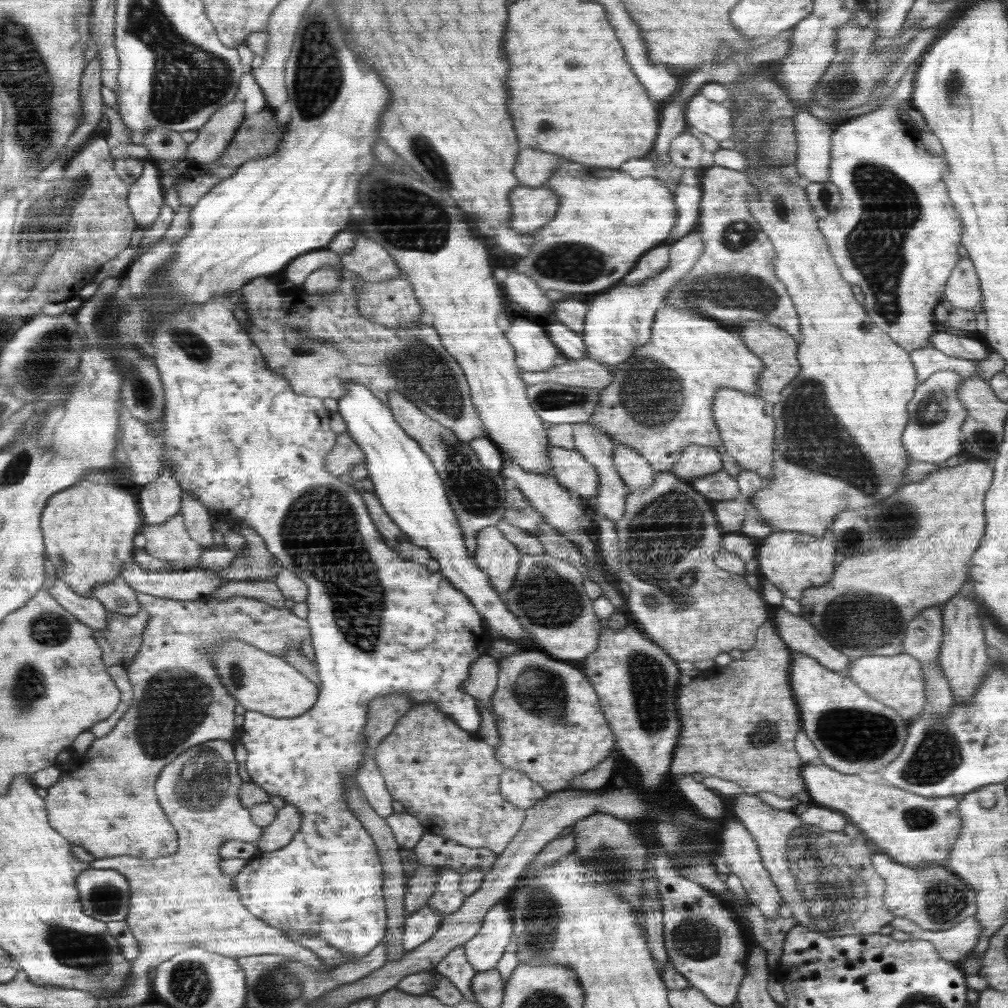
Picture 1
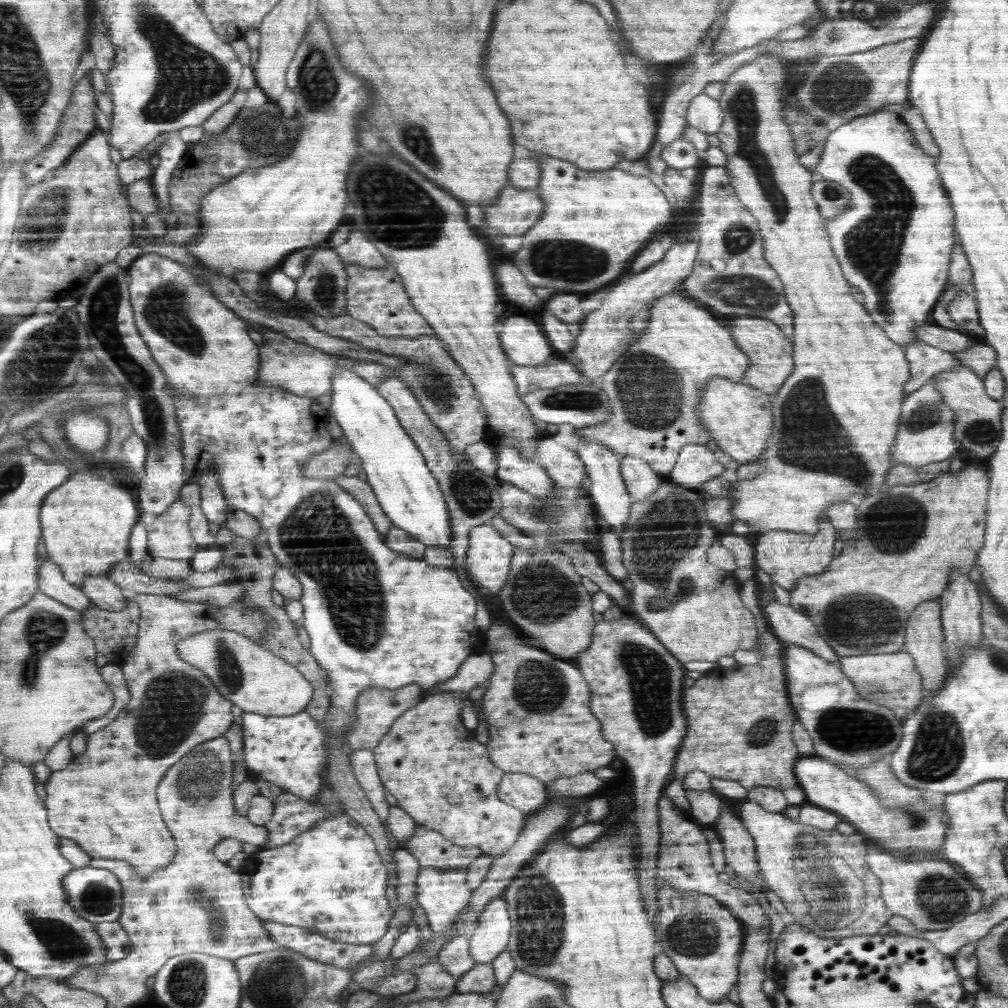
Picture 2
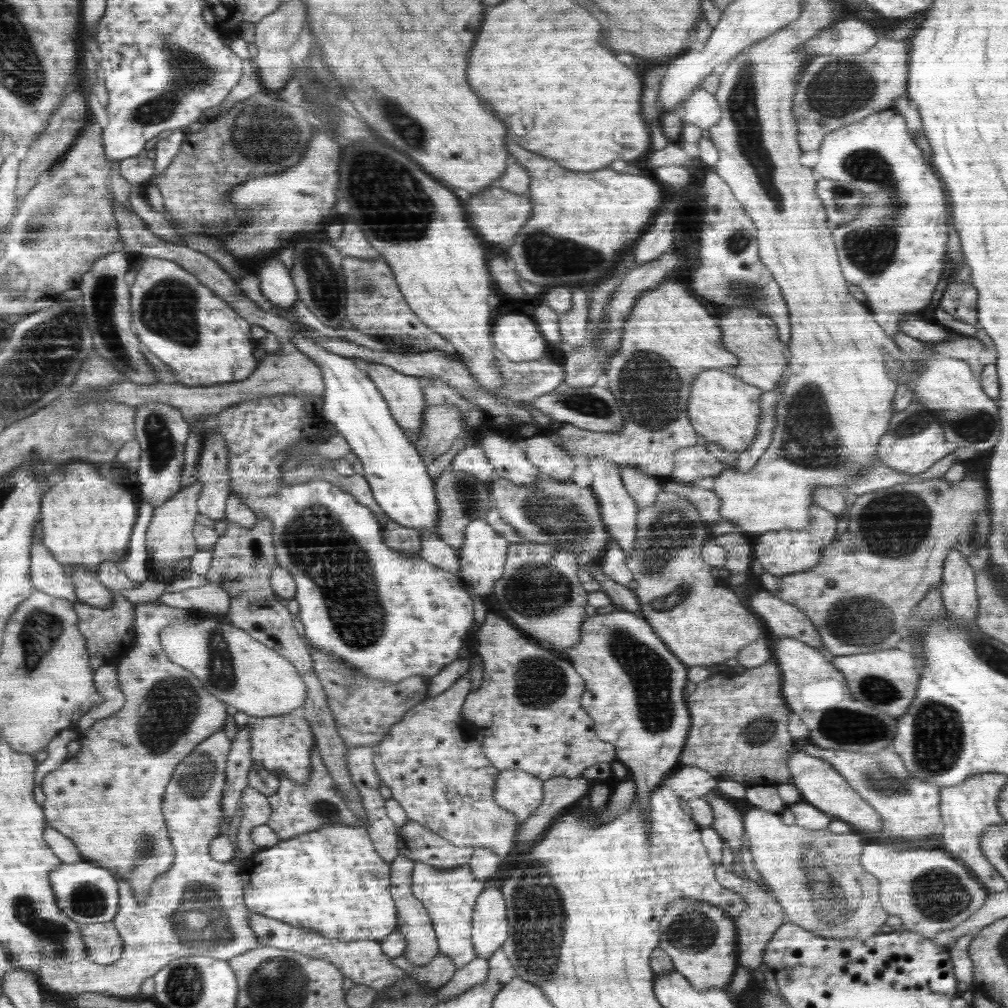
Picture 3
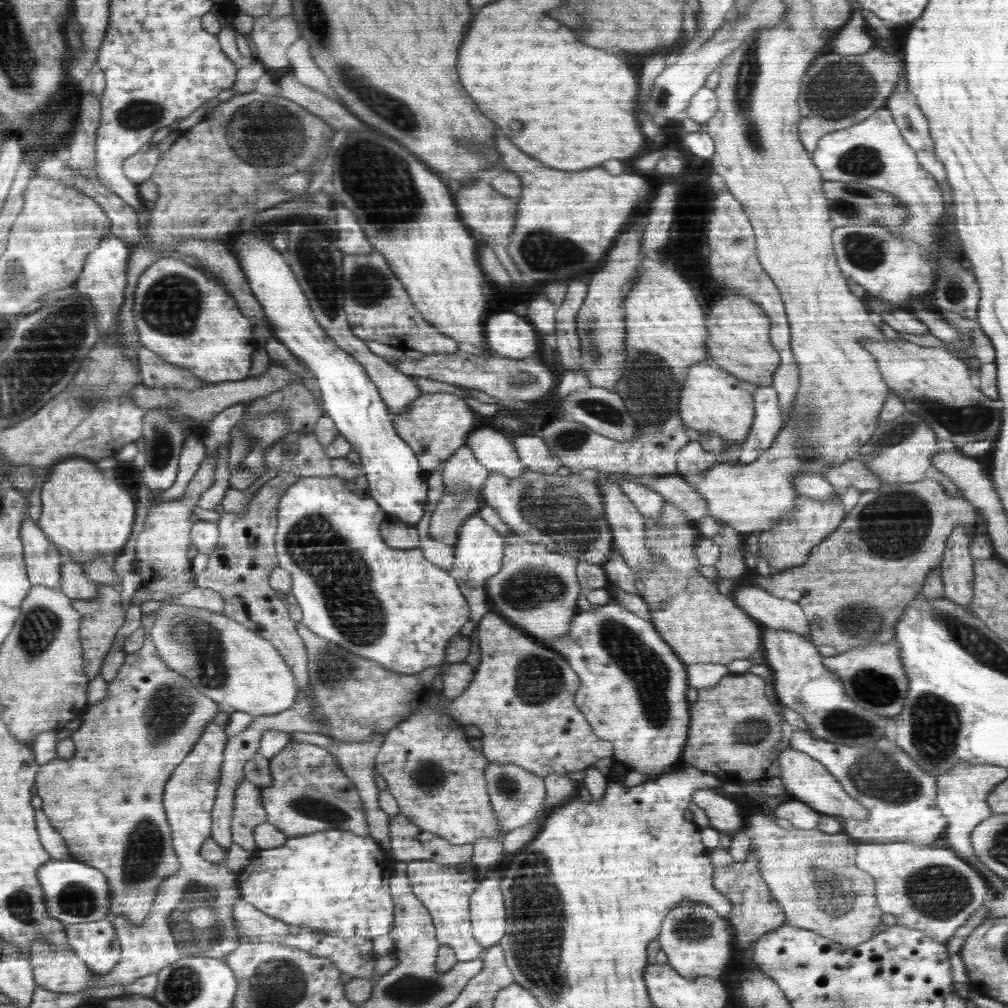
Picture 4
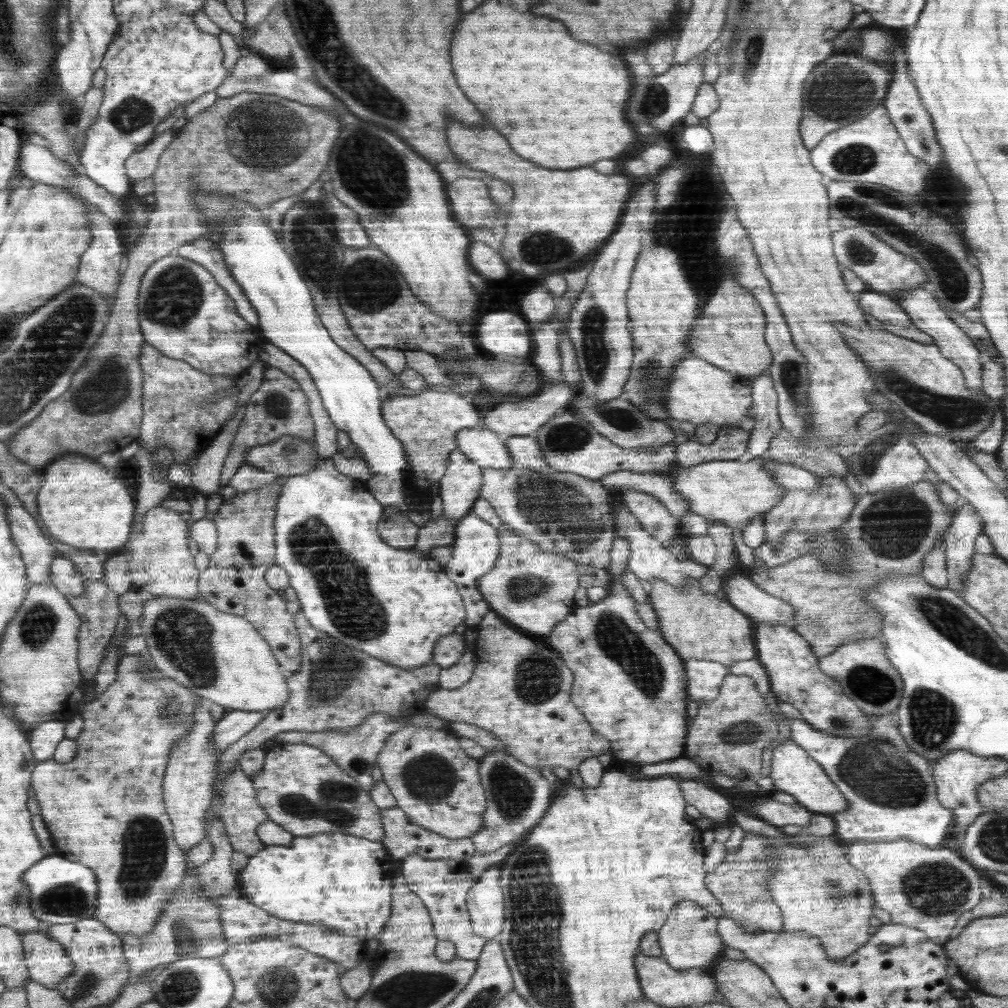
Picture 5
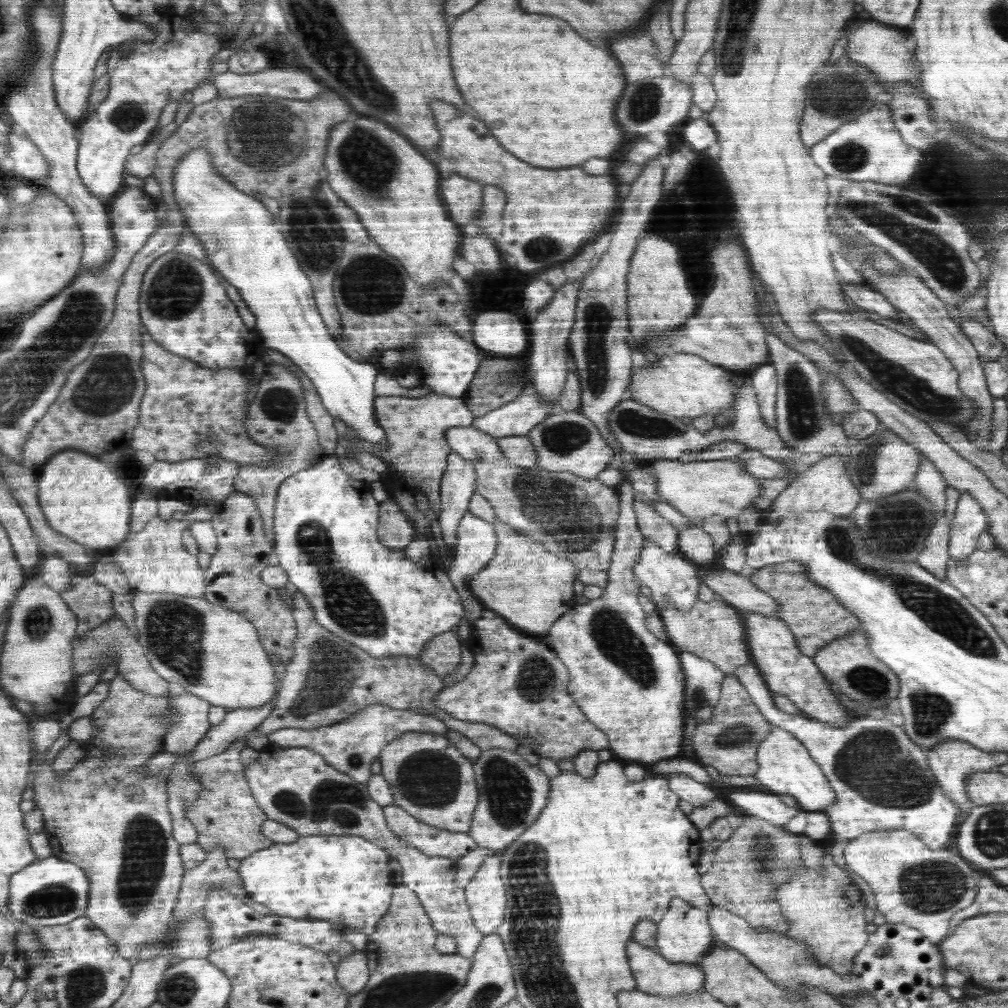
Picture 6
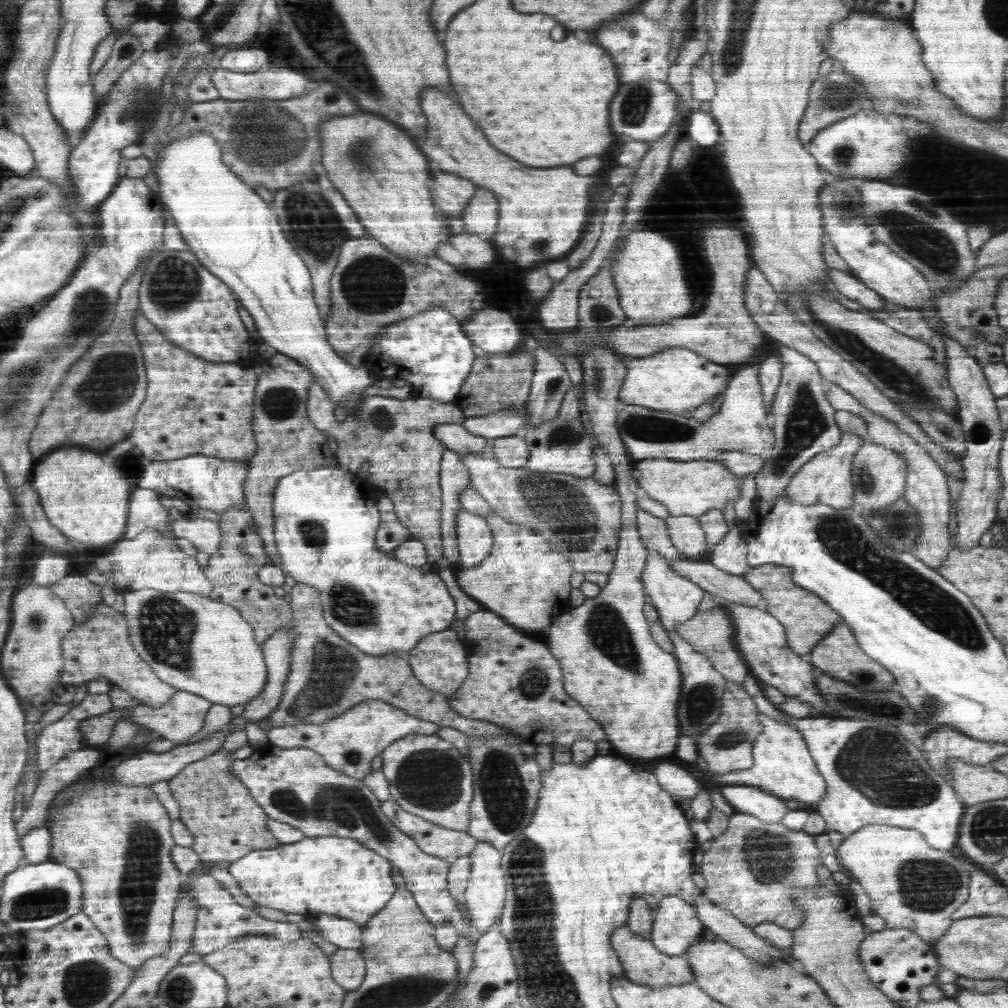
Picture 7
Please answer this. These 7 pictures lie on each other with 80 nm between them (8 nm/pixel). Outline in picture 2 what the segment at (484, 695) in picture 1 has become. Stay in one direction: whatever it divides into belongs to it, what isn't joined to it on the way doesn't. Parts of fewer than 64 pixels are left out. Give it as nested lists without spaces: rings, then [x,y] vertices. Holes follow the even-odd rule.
[[[488,653],[472,654],[458,668],[454,678],[440,682],[429,690],[429,694],[437,692],[464,691],[466,694],[476,685],[487,687],[494,674],[494,663]]]

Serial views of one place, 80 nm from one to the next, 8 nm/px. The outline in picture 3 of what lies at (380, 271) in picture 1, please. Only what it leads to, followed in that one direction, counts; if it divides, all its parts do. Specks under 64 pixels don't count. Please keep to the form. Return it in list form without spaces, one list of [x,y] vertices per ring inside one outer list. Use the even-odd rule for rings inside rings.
[[[340,220],[342,224],[342,234],[334,246],[338,248],[338,252],[346,258],[362,258],[362,260],[374,260],[381,255],[379,252],[372,248],[368,239],[362,234],[362,230],[352,222],[352,220]]]

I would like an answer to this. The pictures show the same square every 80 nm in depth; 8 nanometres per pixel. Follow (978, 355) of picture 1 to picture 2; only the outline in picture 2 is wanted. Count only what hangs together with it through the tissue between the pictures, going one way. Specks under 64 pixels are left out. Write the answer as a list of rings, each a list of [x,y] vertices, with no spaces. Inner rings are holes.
[[[933,323],[925,327],[918,327],[916,333],[918,340],[952,354],[963,351],[974,343],[974,340],[970,339],[968,334],[964,332],[961,333]]]

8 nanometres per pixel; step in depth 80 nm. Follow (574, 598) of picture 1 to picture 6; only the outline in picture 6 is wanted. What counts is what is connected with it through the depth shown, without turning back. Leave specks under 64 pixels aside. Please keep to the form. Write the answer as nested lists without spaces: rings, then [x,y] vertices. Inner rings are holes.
[[[498,518],[493,524],[498,540],[496,555],[484,570],[472,576],[468,588],[482,602],[486,610],[489,609],[498,616],[504,617],[505,620],[510,620],[510,623],[515,624],[515,627],[523,630],[528,628],[531,634],[546,633],[552,624],[573,611],[576,606],[576,602],[574,602],[576,568],[569,559],[558,558],[557,553],[550,552],[540,540],[531,534],[516,531]]]

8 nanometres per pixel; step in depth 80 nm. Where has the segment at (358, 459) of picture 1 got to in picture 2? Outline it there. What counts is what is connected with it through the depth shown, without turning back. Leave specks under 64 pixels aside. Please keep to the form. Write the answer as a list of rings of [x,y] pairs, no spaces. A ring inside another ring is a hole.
[[[342,437],[338,439],[336,448],[330,446],[329,450],[313,456],[304,466],[304,475],[312,479],[338,477],[343,474],[346,465],[349,464],[352,452],[351,444]]]

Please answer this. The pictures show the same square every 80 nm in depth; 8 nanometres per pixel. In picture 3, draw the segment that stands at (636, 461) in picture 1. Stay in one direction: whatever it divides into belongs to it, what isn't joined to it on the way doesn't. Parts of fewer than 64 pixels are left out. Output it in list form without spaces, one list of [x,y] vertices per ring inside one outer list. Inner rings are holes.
[[[625,466],[620,473],[625,487],[639,508],[655,504],[661,491],[661,478],[641,472],[637,466]]]

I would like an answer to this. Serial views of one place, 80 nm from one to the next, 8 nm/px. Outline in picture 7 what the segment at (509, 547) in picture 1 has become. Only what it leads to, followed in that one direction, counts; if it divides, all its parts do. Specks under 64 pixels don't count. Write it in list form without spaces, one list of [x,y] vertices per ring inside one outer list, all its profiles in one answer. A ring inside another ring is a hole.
[[[461,510],[456,515],[457,569],[469,569],[488,558],[493,548],[493,531],[485,517]]]

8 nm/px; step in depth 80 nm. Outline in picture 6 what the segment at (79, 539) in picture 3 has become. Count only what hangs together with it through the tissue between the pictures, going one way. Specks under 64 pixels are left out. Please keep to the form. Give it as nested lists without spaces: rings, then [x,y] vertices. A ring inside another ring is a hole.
[[[74,450],[62,452],[41,467],[40,477],[39,497],[50,524],[58,532],[92,550],[115,550],[129,538],[134,504],[130,488],[100,456]]]

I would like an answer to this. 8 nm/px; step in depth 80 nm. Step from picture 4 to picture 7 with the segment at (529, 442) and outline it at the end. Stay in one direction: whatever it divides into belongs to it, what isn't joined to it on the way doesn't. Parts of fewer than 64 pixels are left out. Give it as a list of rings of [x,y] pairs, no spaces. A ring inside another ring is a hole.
[[[521,433],[491,440],[490,449],[498,464],[506,468],[522,468],[530,456],[528,442]]]

